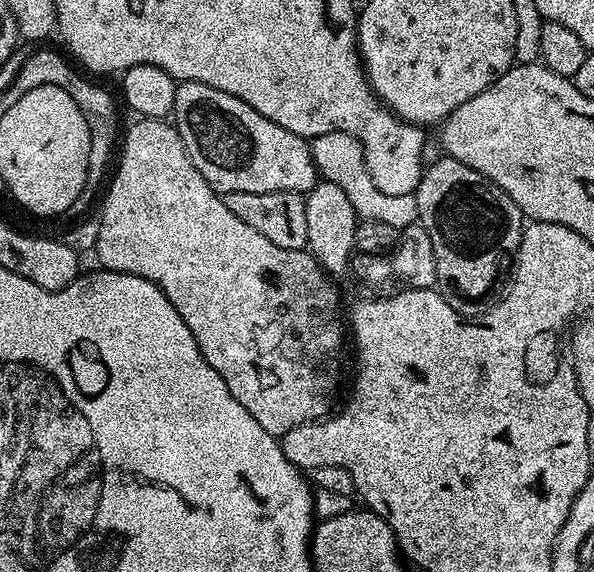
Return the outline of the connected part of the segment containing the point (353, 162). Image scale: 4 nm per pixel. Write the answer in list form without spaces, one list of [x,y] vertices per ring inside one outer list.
[[[331,130],[322,136],[311,139],[312,159],[316,165],[319,177],[330,184],[338,184],[342,192],[354,204],[356,218],[365,222],[377,222],[378,224],[390,224],[397,232],[405,226],[413,225],[417,221],[416,200],[413,195],[388,196],[374,184],[370,172],[366,168],[364,149],[354,136],[348,136],[346,132]]]

